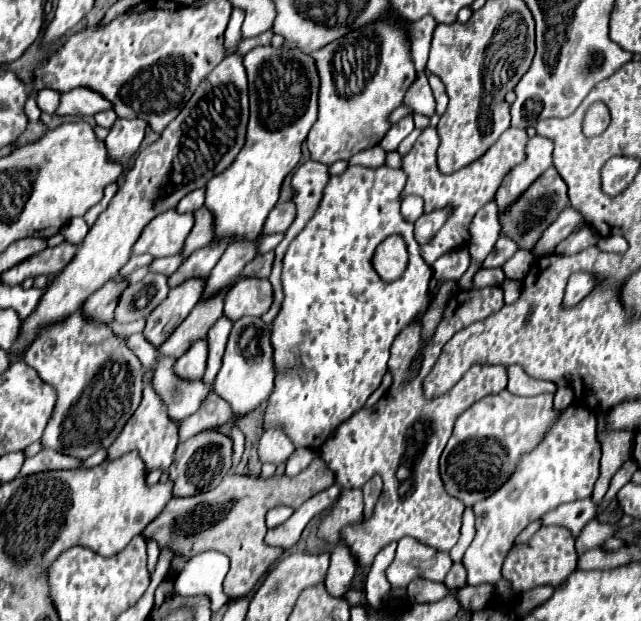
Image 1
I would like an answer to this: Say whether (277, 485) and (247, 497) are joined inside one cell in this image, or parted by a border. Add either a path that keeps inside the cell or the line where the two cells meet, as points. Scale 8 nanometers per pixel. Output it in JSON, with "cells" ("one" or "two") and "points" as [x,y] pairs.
{"cells":"one","points":[[260,496]]}

